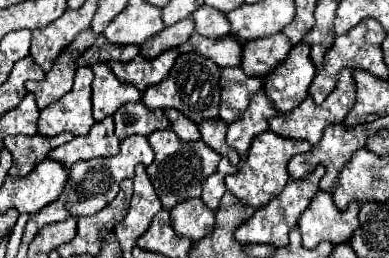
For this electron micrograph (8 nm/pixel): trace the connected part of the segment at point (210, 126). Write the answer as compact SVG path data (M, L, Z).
M212 118L212 120L204 120L198 124L198 130L202 134L202 140L220 156L226 156L234 166L240 162L240 156L236 154L236 150L232 150L226 144L226 128L228 124L222 122L220 118Z

